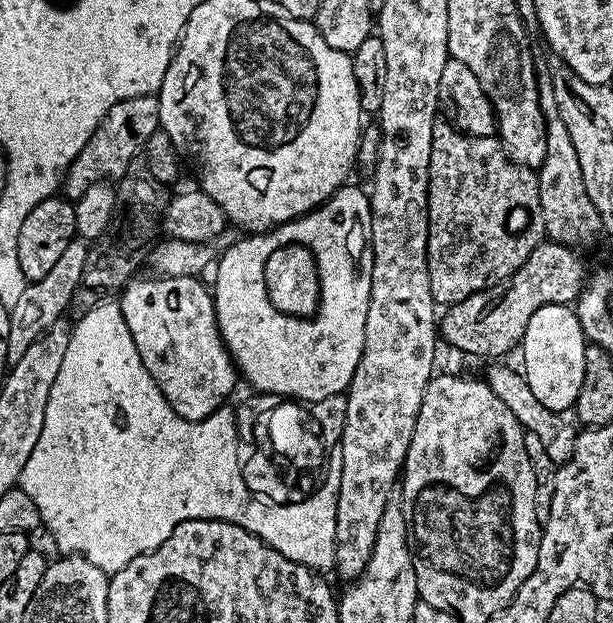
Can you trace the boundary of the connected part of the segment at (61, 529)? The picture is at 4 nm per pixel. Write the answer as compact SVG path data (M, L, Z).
M107 299L92 311L88 311L88 315L77 318L70 337L74 341L74 366L68 371L60 371L60 375L56 375L56 383L52 383L52 391L48 395L48 408L44 410L44 431L40 431L40 439L32 450L28 463L24 463L24 471L18 480L18 485L24 491L24 495L28 495L28 499L32 499L32 503L36 503L36 511L40 511L42 525L50 532L51 539L58 544L57 552L59 554L83 557L88 559L88 563L96 563L96 567L100 567L100 571L113 575L119 573L132 559L160 547L160 543L164 543L164 539L168 539L168 535L172 535L172 531L180 523L192 519L212 519L213 521L227 521L236 527L244 527L244 531L256 535L266 545L271 545L276 551L280 551L280 555L292 559L297 565L307 565L315 571L334 569L336 503L340 491L341 452L335 451L330 454L328 468L325 470L325 473L327 472L326 482L311 497L306 497L303 501L294 499L285 504L267 503L250 493L242 478L243 458L238 457L240 438L235 421L235 410L223 407L215 411L211 417L205 417L203 421L189 421L176 415L176 411L172 411L168 399L164 399L160 387L156 387L152 375L148 375L148 371L140 359L140 351L136 351L136 343L132 343L132 331L128 331L128 323L124 323L122 306L117 300Z

